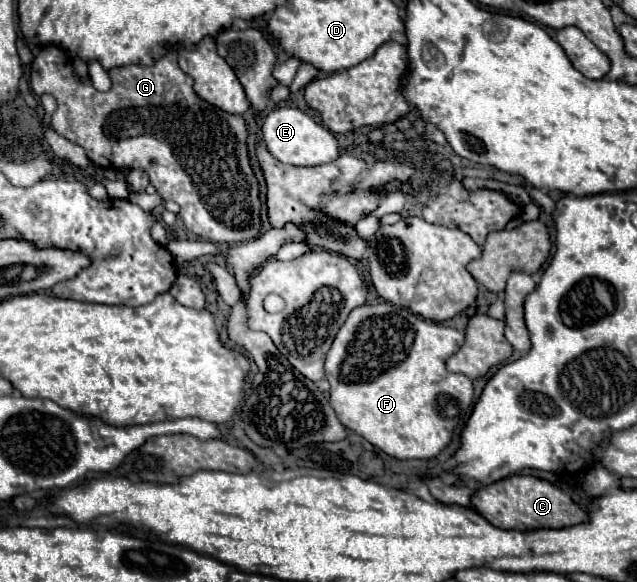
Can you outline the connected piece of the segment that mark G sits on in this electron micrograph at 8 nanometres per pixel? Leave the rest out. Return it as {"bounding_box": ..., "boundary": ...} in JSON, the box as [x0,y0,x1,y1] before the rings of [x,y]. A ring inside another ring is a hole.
{"bounding_box":[31,45,261,243],"boundary":[[[47,45],[39,51],[39,55],[33,59],[33,65],[31,65],[31,89],[35,95],[43,95],[43,93],[49,93],[57,99],[57,111],[53,113],[51,117],[51,123],[53,123],[53,129],[67,137],[69,141],[81,145],[85,151],[87,151],[87,157],[95,163],[95,165],[101,165],[101,167],[129,167],[129,169],[143,169],[149,179],[151,179],[151,185],[157,189],[157,193],[167,201],[175,201],[181,205],[181,211],[179,211],[179,217],[185,225],[185,229],[201,239],[207,239],[207,241],[213,241],[213,243],[243,243],[243,241],[251,241],[255,237],[259,237],[261,233],[261,201],[259,201],[259,181],[251,169],[251,163],[249,163],[249,149],[247,149],[247,137],[249,137],[249,131],[247,131],[247,123],[241,115],[233,115],[233,113],[227,113],[207,101],[203,101],[195,91],[193,91],[193,79],[183,73],[177,65],[177,53],[171,49],[171,45],[165,45],[165,55],[161,59],[157,59],[153,65],[149,67],[141,67],[141,65],[129,65],[129,67],[113,67],[109,69],[109,77],[111,77],[111,89],[101,93],[97,91],[89,79],[81,79],[75,69],[73,69],[73,63],[71,63],[71,57],[57,45]]]}

